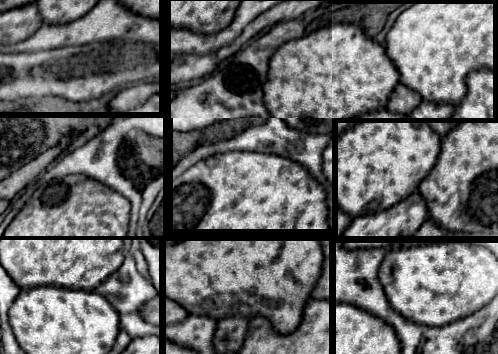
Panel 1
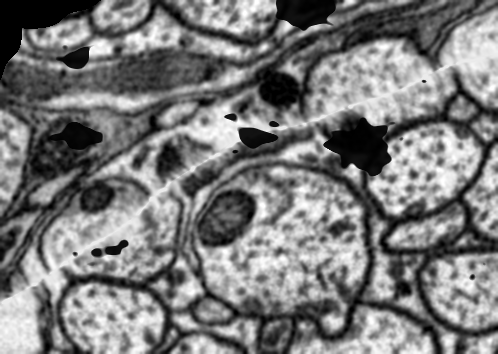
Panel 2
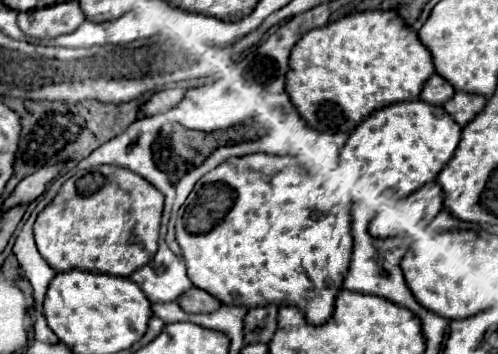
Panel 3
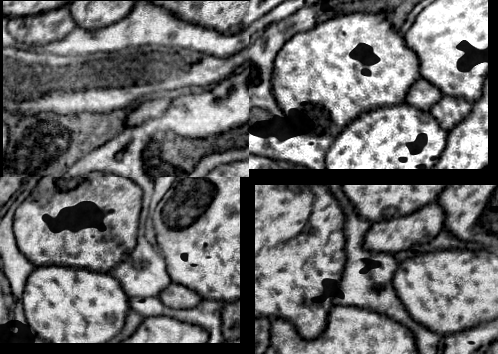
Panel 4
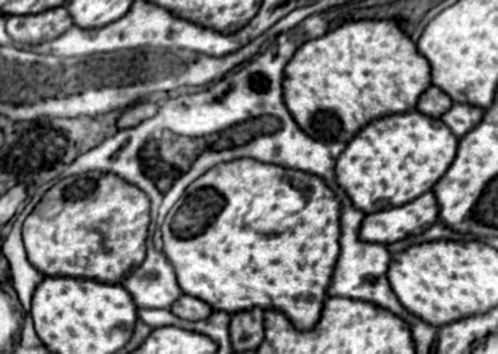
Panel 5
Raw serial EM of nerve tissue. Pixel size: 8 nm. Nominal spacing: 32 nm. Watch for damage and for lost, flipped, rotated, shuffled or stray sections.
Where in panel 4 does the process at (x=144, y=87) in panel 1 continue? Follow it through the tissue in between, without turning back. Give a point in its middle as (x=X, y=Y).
(x=149, y=111)

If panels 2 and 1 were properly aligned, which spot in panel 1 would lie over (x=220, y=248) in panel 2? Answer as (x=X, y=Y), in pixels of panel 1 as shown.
(x=171, y=249)

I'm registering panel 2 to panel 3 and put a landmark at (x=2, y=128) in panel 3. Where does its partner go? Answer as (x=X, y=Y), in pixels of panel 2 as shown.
(x=9, y=139)

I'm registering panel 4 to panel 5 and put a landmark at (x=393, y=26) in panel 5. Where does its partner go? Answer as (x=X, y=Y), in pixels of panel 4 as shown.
(x=382, y=17)

